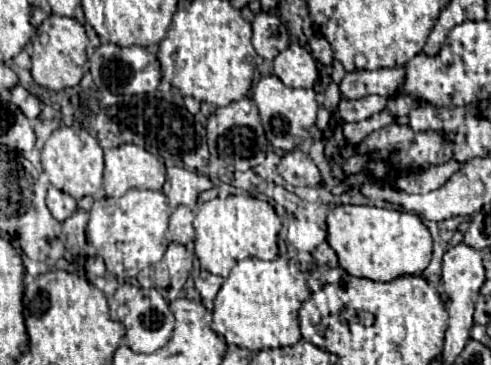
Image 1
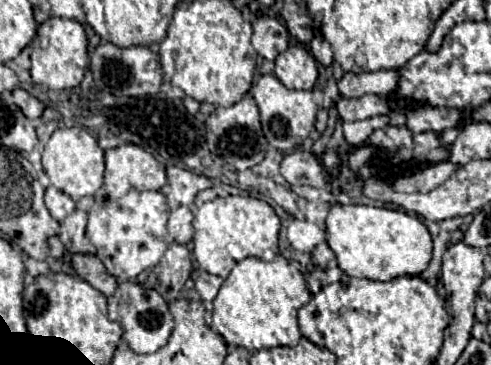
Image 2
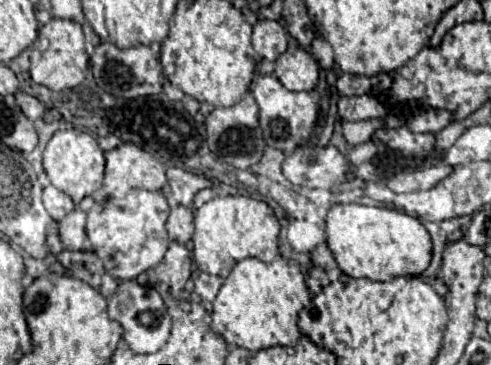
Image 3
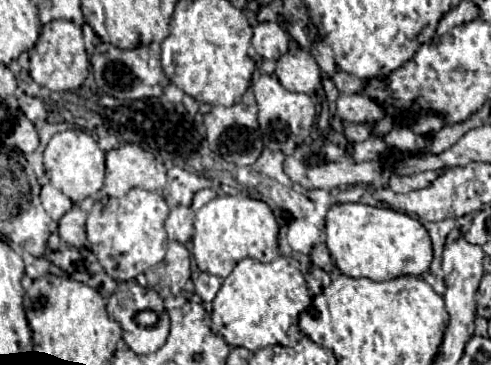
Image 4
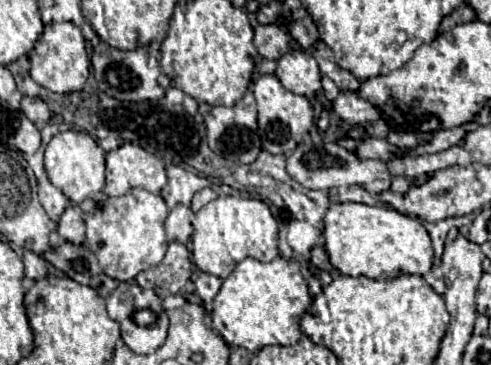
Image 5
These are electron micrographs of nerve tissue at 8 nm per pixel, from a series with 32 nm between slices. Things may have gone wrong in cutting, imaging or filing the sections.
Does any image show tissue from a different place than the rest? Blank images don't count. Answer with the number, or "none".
none

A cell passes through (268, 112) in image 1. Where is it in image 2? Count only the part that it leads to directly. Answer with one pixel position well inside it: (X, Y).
(287, 117)

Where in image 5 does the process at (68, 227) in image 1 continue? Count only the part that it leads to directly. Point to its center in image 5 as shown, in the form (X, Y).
(72, 229)

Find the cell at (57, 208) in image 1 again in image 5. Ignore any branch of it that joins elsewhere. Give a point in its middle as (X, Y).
(54, 201)

